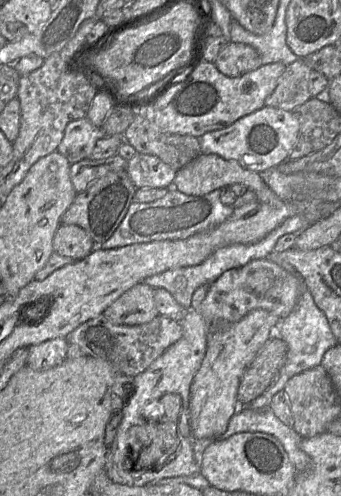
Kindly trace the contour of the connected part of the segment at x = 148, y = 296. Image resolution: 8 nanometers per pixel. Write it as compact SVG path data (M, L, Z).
M143 281L132 286L104 311L103 315L117 325L139 325L150 322L159 315L154 288Z

